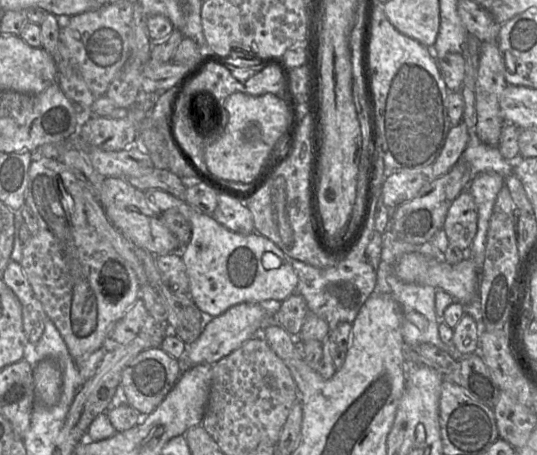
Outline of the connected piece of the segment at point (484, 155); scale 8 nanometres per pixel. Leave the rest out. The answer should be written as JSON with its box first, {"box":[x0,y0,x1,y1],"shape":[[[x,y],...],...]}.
{"box":[461,135,512,180],"shape":[[[470,135],[461,161],[471,170],[471,180],[481,172],[496,172],[504,178],[512,174],[512,167],[499,152],[497,146],[490,146],[480,141],[478,136]]]}

